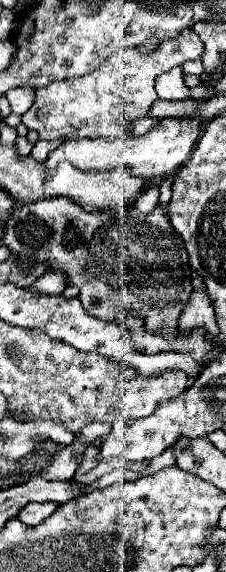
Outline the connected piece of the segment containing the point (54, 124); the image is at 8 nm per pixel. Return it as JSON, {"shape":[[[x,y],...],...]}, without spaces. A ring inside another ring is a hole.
{"shape":[[[186,28],[172,40],[164,40],[160,48],[150,56],[140,54],[136,48],[110,48],[110,58],[104,60],[104,64],[98,64],[94,72],[38,88],[36,100],[32,108],[22,116],[22,122],[30,130],[38,130],[42,140],[80,140],[98,136],[112,138],[112,132],[126,130],[134,118],[146,116],[152,102],[158,98],[154,92],[154,80],[158,74],[180,66],[186,60],[200,58],[202,52],[204,44],[192,28]]]}

